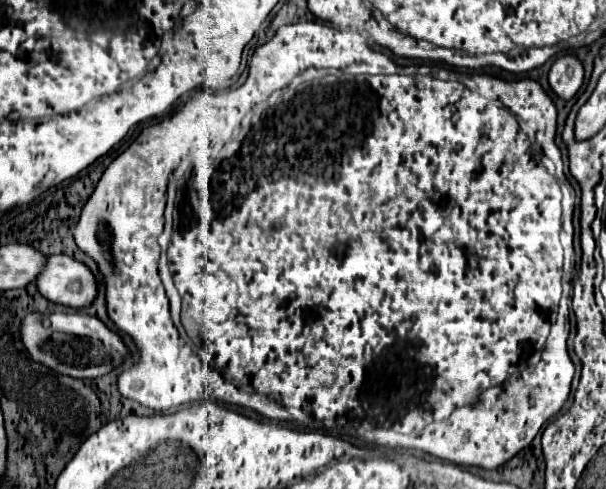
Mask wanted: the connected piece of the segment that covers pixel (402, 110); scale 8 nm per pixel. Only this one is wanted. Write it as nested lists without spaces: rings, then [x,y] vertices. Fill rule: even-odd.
[[[299,22],[299,24],[289,24],[289,26],[281,26],[281,28],[279,28],[279,30],[277,30],[277,34],[275,34],[275,36],[273,36],[273,38],[271,38],[271,40],[269,40],[269,42],[265,42],[265,44],[263,44],[263,46],[259,46],[259,48],[257,48],[257,50],[255,50],[255,52],[253,52],[253,56],[251,56],[251,62],[249,62],[249,76],[247,76],[247,82],[244,82],[244,83],[243,83],[243,84],[242,84],[242,85],[241,85],[241,86],[239,86],[239,87],[234,87],[234,85],[233,85],[233,82],[232,82],[232,78],[231,78],[231,80],[229,80],[229,82],[227,82],[227,84],[223,84],[223,86],[221,86],[221,88],[219,88],[219,90],[211,90],[211,88],[205,88],[205,86],[201,86],[201,88],[200,88],[200,89],[198,89],[198,90],[196,90],[196,91],[194,91],[194,92],[193,92],[193,93],[192,93],[192,94],[191,94],[191,96],[190,96],[190,98],[189,98],[189,100],[191,100],[191,98],[197,98],[197,94],[199,94],[199,92],[215,92],[215,98],[223,98],[223,94],[227,94],[227,96],[231,96],[231,118],[229,118],[229,122],[227,122],[227,126],[225,126],[225,132],[219,132],[219,134],[215,134],[215,124],[197,124],[197,122],[199,122],[199,120],[195,120],[195,126],[191,126],[191,120],[187,120],[187,112],[183,112],[183,110],[181,110],[181,109],[180,109],[180,110],[179,110],[179,111],[177,111],[177,112],[175,112],[175,114],[172,114],[172,115],[171,115],[171,116],[169,116],[169,118],[164,118],[164,119],[163,119],[163,122],[159,122],[159,124],[153,124],[153,126],[147,126],[147,128],[143,128],[143,130],[141,130],[141,134],[139,134],[139,136],[137,136],[137,138],[135,138],[135,142],[133,142],[133,144],[131,144],[131,146],[129,146],[129,148],[127,148],[127,150],[125,150],[125,152],[123,152],[123,154],[121,154],[121,156],[117,156],[117,158],[115,158],[115,160],[113,160],[113,162],[111,162],[111,166],[109,166],[109,168],[107,168],[107,170],[105,170],[105,172],[103,172],[103,176],[101,176],[101,180],[99,180],[99,184],[97,184],[97,188],[95,188],[95,192],[93,192],[93,194],[91,194],[91,198],[89,198],[89,200],[87,200],[87,204],[85,204],[85,206],[83,206],[83,212],[81,212],[81,218],[79,218],[79,222],[77,222],[77,228],[75,228],[75,232],[73,232],[73,236],[75,236],[75,242],[77,242],[77,246],[79,246],[79,248],[81,248],[81,250],[83,250],[83,252],[87,252],[87,254],[89,254],[89,256],[91,256],[91,258],[93,258],[93,260],[95,260],[95,262],[97,262],[97,264],[99,264],[99,270],[101,270],[101,274],[103,274],[103,276],[105,276],[105,282],[107,282],[107,312],[109,312],[109,318],[111,318],[111,320],[113,320],[113,322],[115,322],[115,324],[117,324],[117,328],[119,328],[119,330],[123,330],[123,332],[127,332],[127,334],[131,334],[131,338],[133,338],[133,340],[135,340],[135,342],[137,342],[137,346],[139,346],[139,348],[141,348],[141,362],[139,362],[139,364],[135,364],[135,366],[133,366],[133,368],[129,368],[129,370],[127,370],[127,372],[123,372],[123,374],[121,374],[121,376],[119,376],[119,382],[117,382],[117,384],[119,384],[119,392],[121,392],[121,394],[123,394],[123,396],[125,396],[125,398],[131,398],[131,400],[135,400],[135,402],[139,402],[139,404],[143,404],[143,406],[147,406],[147,408],[153,408],[153,410],[155,410],[155,412],[171,412],[171,408],[179,408],[179,406],[183,406],[183,404],[187,404],[187,402],[201,402],[201,400],[209,400],[209,398],[215,398],[215,400],[219,400],[219,402],[225,402],[225,404],[237,404],[237,406],[245,406],[245,408],[251,408],[251,410],[255,410],[255,412],[257,412],[257,414],[261,414],[261,416],[265,416],[265,418],[269,418],[269,420],[279,420],[279,422],[289,422],[289,420],[295,420],[295,422],[299,422],[299,424],[303,424],[303,426],[307,426],[307,428],[313,428],[313,430],[327,430],[327,432],[331,432],[331,434],[339,434],[339,436],[343,436],[343,434],[349,434],[349,436],[357,436],[357,438],[361,438],[361,440],[365,440],[365,442],[373,442],[373,444],[379,444],[379,446],[389,446],[389,448],[397,448],[397,446],[399,446],[399,448],[415,448],[415,450],[423,450],[423,452],[424,452],[424,453],[426,453],[426,454],[428,454],[428,455],[429,455],[429,457],[430,457],[430,458],[429,458],[429,459],[430,459],[430,461],[431,461],[431,460],[433,460],[433,459],[436,459],[436,458],[441,458],[441,460],[447,460],[447,462],[453,462],[453,464],[459,464],[459,466],[479,466],[479,468],[483,468],[483,469],[485,469],[485,470],[493,470],[493,469],[495,469],[495,468],[499,468],[499,466],[501,466],[501,464],[505,464],[505,462],[507,462],[507,460],[511,460],[511,458],[513,458],[513,456],[515,456],[515,454],[517,454],[517,452],[521,452],[521,450],[523,450],[523,448],[527,448],[527,446],[529,446],[529,444],[531,444],[531,440],[533,440],[533,438],[535,438],[535,436],[537,436],[537,432],[539,432],[539,430],[541,430],[541,426],[543,426],[543,424],[545,424],[545,422],[547,422],[547,420],[549,420],[549,418],[551,418],[551,416],[555,416],[555,414],[557,414],[557,412],[559,412],[559,410],[561,410],[561,408],[563,408],[563,404],[565,404],[565,402],[567,402],[567,398],[569,398],[569,390],[571,390],[571,380],[573,380],[573,374],[575,374],[575,366],[573,366],[573,362],[571,362],[571,358],[569,358],[569,352],[567,352],[567,344],[565,344],[565,340],[567,340],[567,338],[568,338],[568,335],[569,335],[569,334],[557,334],[557,336],[555,336],[555,334],[551,334],[551,331],[550,331],[550,334],[549,334],[549,328],[551,328],[551,324],[553,324],[553,322],[555,322],[555,318],[557,318],[557,306],[559,306],[559,300],[561,300],[561,276],[563,276],[563,248],[565,248],[565,252],[567,252],[567,254],[573,254],[573,208],[575,208],[575,190],[573,190],[573,188],[571,188],[571,184],[569,184],[569,180],[567,180],[567,178],[565,178],[565,174],[563,174],[563,160],[561,160],[561,152],[559,152],[559,148],[557,148],[557,144],[555,144],[555,130],[557,130],[557,110],[555,110],[555,104],[553,104],[553,100],[551,100],[551,98],[549,98],[549,96],[547,96],[547,94],[545,94],[545,92],[543,92],[543,88],[541,88],[541,86],[539,86],[539,84],[537,84],[537,82],[533,82],[533,80],[529,80],[529,78],[525,78],[525,80],[519,80],[519,84],[515,84],[515,82],[505,82],[505,80],[499,80],[499,78],[493,78],[493,76],[487,76],[487,74],[475,74],[475,78],[467,78],[467,80],[471,80],[471,82],[467,82],[467,86],[471,86],[471,90],[469,90],[469,88],[467,88],[467,86],[465,86],[465,84],[463,84],[463,82],[443,82],[443,80],[435,80],[435,78],[433,78],[433,76],[399,76],[399,74],[403,74],[403,68],[401,68],[401,66],[397,66],[397,64],[393,64],[393,62],[391,62],[391,60],[389,60],[389,58],[387,58],[387,56],[385,56],[385,54],[381,54],[381,52],[373,52],[373,50],[371,50],[371,48],[369,48],[369,46],[367,46],[367,42],[365,42],[365,40],[363,40],[363,36],[361,36],[361,34],[357,34],[357,32],[339,32],[339,30],[333,30],[333,28],[329,28],[329,26],[325,26],[325,24],[321,24],[321,22]],[[317,68],[334,68],[334,69],[336,69],[336,70],[337,70],[337,69],[338,69],[338,70],[342,70],[342,71],[343,71],[343,72],[347,72],[347,73],[350,73],[350,74],[343,74],[343,76],[331,76],[331,78],[327,78],[327,80],[323,80],[323,82],[319,82],[319,80],[315,80],[315,78],[317,78]],[[515,116],[519,116],[519,118],[521,118],[521,120],[523,120],[523,122],[527,122],[527,124],[529,124],[529,126],[531,126],[531,128],[533,128],[533,130],[537,130],[537,132],[539,132],[539,138],[537,138],[537,140],[539,140],[539,144],[541,144],[541,150],[543,150],[543,154],[545,154],[545,156],[547,156],[547,158],[549,158],[549,160],[551,160],[551,162],[553,162],[553,164],[555,164],[555,178],[557,178],[557,180],[555,180],[555,178],[553,178],[553,176],[551,176],[551,174],[547,174],[547,170],[545,170],[545,168],[543,168],[543,166],[541,166],[541,162],[539,162],[539,160],[537,160],[537,158],[535,158],[535,156],[533,156],[533,150],[531,150],[531,142],[529,142],[529,140],[527,140],[527,136],[525,136],[525,134],[523,134],[523,132],[521,132],[521,130],[519,130],[519,124],[517,124],[517,118],[515,118]],[[183,158],[190,158],[190,168],[191,168],[191,171],[190,171],[190,172],[189,172],[189,176],[187,176],[187,178],[189,178],[189,180],[185,180],[185,184],[181,184],[181,186],[179,186],[179,188],[177,188],[177,178],[178,178],[178,177],[179,177],[179,173],[178,173],[178,170],[176,170],[176,171],[175,171],[175,168],[177,168],[177,166],[179,166],[179,164],[180,164],[180,163],[181,163],[181,160],[183,160]],[[190,338],[191,338],[191,340],[193,340],[193,342],[195,342],[195,344],[197,344],[197,346],[203,346],[203,348],[207,348],[207,352],[209,352],[209,354],[211,354],[211,356],[213,356],[213,360],[204,360],[204,359],[206,359],[206,353],[207,353],[207,352],[206,352],[206,351],[205,351],[205,350],[204,350],[204,349],[202,349],[202,348],[198,348],[198,347],[195,347],[195,346],[193,346],[193,345],[192,345],[192,344],[191,344],[191,340],[190,340]],[[537,352],[541,352],[541,358],[539,358],[539,364],[521,364],[521,362],[525,362],[525,360],[529,360],[529,358],[531,358],[531,356],[533,356],[533,354],[537,354]]]

